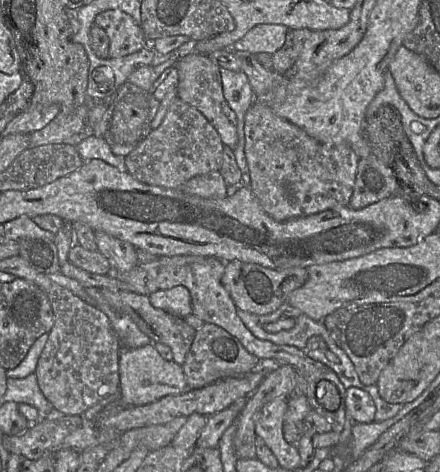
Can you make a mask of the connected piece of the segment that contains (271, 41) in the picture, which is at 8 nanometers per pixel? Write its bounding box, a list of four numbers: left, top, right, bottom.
[233,23,289,54]

